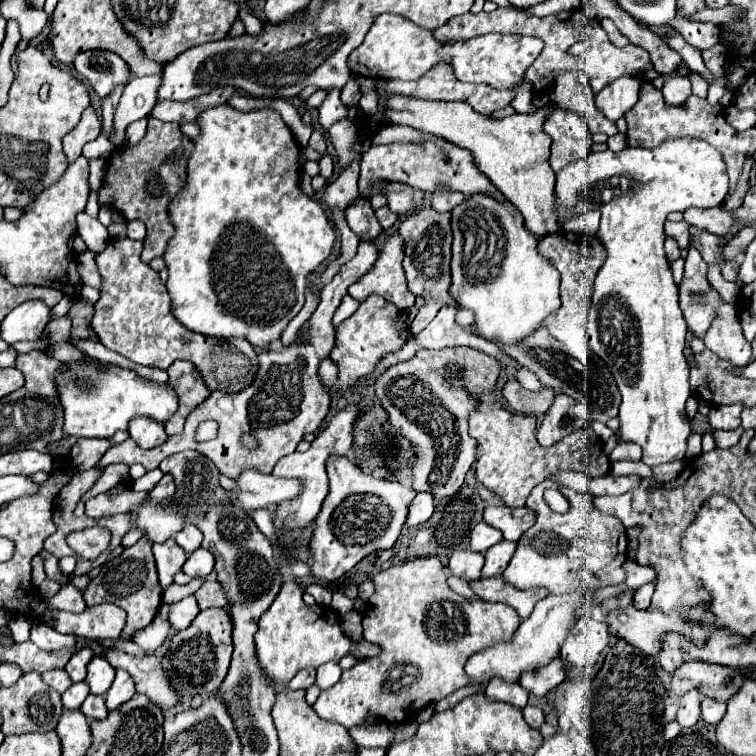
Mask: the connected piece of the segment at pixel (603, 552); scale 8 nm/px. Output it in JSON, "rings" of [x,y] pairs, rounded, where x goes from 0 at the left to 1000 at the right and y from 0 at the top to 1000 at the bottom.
{"rings":[[[716,638],[700,653],[694,669],[702,672],[710,685],[708,693],[687,712],[684,728],[665,757],[665,765],[687,780],[721,775],[726,786],[753,786],[758,780],[755,767],[766,754],[782,754],[795,765],[800,775],[813,775],[827,770],[824,746],[829,741],[829,709],[827,696],[811,680],[795,677],[784,669],[782,653],[769,653],[739,643],[739,651],[753,661],[753,675],[747,680],[734,680],[718,661],[724,646],[734,646],[737,638]]]}

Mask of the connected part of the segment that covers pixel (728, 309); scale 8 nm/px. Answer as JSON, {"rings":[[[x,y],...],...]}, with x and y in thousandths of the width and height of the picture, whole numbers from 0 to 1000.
{"rings":[[[970,402],[948,405],[930,452],[940,466],[964,476],[970,484],[985,484],[993,474],[993,455],[983,447],[975,415],[970,415]]]}

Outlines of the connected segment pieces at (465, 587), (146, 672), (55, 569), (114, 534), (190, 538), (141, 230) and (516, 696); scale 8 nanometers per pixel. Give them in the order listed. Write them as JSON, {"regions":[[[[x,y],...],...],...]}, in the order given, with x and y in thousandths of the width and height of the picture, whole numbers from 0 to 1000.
{"regions":[[[[594,762],[591,765],[591,771],[599,782],[615,788],[615,791],[626,791],[626,788],[628,788],[628,783],[620,778],[620,771],[611,765],[599,765],[599,762]]],[[[139,857],[136,870],[149,884],[168,886],[181,907],[184,918],[192,918],[200,929],[208,929],[213,937],[229,937],[237,931],[234,913],[224,905],[221,892],[213,884],[210,870],[205,868],[173,868],[155,857]]],[[[60,728],[54,730],[54,735],[60,738],[60,757],[62,757],[62,765],[83,775],[89,765],[83,765],[83,757],[78,754],[78,741],[75,741],[75,738],[70,735],[70,733],[65,733],[65,730],[60,730]]],[[[155,680],[155,683],[144,683],[144,685],[134,685],[139,688],[139,698],[147,701],[147,720],[149,720],[149,728],[160,720],[160,712],[173,701],[171,696],[171,680]]],[[[247,693],[247,696],[234,706],[234,712],[231,712],[231,717],[234,717],[247,733],[258,730],[258,728],[266,722],[266,714],[269,714],[269,706],[266,706],[266,701],[263,701],[261,696],[255,696],[255,693]]],[[[176,291],[176,294],[168,294],[168,312],[173,317],[187,317],[192,315],[192,296],[187,291]]],[[[652,897],[644,910],[642,910],[642,921],[647,926],[657,926],[657,929],[671,929],[681,937],[694,937],[697,931],[697,923],[700,923],[700,915],[694,910],[689,910],[684,902],[681,905],[673,905],[673,902],[665,902],[660,897]]]]}

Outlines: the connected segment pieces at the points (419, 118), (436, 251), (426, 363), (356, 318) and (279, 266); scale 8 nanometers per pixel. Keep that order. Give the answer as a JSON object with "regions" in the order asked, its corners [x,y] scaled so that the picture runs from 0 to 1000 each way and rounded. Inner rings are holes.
{"regions":[[[[520,124],[509,135],[509,153],[517,164],[544,167],[549,172],[575,177],[591,188],[623,201],[628,220],[663,251],[663,257],[692,283],[694,299],[710,315],[739,307],[731,286],[734,267],[734,228],[726,220],[729,183],[716,172],[724,146],[705,151],[679,151],[671,156],[652,156],[631,151],[615,135],[573,135]]],[[[567,272],[552,275],[544,283],[538,283],[528,299],[528,310],[536,317],[536,341],[533,341],[533,354],[536,365],[541,373],[541,384],[549,392],[560,394],[560,407],[554,407],[544,437],[554,442],[557,437],[565,434],[565,429],[578,418],[586,405],[604,405],[602,394],[594,389],[597,378],[597,357],[594,357],[594,344],[597,344],[597,294],[594,283],[583,283]]],[[[607,458],[607,460],[586,460],[586,463],[554,463],[544,476],[530,479],[515,487],[496,508],[499,526],[512,545],[515,561],[525,574],[533,574],[546,585],[546,595],[552,598],[546,616],[546,648],[567,651],[575,659],[599,656],[612,635],[623,614],[628,611],[628,582],[618,574],[618,553],[628,540],[634,521],[649,519],[660,500],[660,492],[668,481],[655,471],[647,471],[636,463]]],[[[491,389],[488,394],[483,394],[483,399],[475,402],[475,407],[470,410],[467,418],[462,418],[456,426],[451,426],[443,434],[443,439],[446,439],[446,455],[443,455],[440,466],[438,466],[438,476],[448,487],[448,492],[446,492],[443,511],[438,513],[440,521],[448,521],[448,519],[470,511],[470,503],[485,497],[493,489],[493,484],[512,466],[522,466],[522,463],[528,463],[536,455],[528,447],[525,431],[520,426],[520,421],[522,421],[525,413],[528,410],[517,399],[512,399],[501,389]]],[[[292,138],[287,143],[269,146],[261,156],[263,164],[263,180],[255,185],[258,196],[253,201],[253,209],[247,214],[247,238],[245,246],[237,251],[237,259],[231,259],[224,272],[224,291],[231,299],[231,310],[221,320],[221,331],[216,336],[224,368],[221,368],[221,386],[226,392],[226,410],[229,418],[245,429],[250,437],[271,442],[271,444],[287,444],[287,447],[306,447],[306,444],[321,444],[327,447],[337,460],[353,463],[374,439],[374,434],[382,429],[382,423],[398,410],[403,399],[403,378],[406,368],[417,354],[438,336],[440,320],[443,320],[443,304],[435,294],[430,278],[425,270],[403,259],[396,249],[398,235],[398,217],[396,217],[396,190],[382,172],[382,167],[374,161],[369,148],[358,143],[332,146],[332,148],[316,148],[303,138]]]]}

